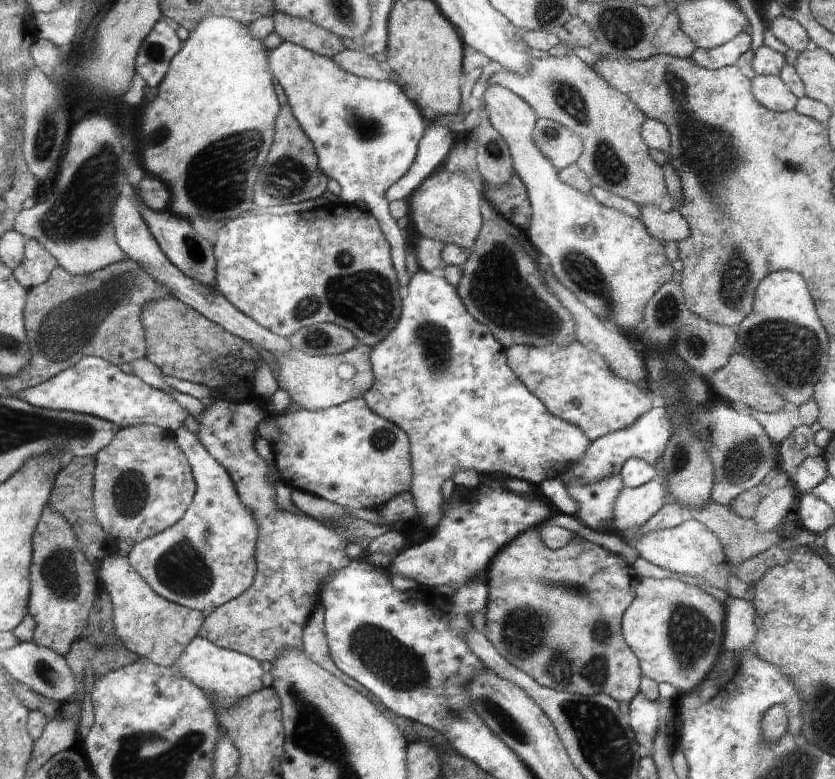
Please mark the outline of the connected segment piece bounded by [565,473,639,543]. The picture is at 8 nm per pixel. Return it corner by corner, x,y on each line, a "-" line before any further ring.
614,473
604,481
595,483
581,483
580,481
566,481
565,487
570,498
578,502
579,509
575,518
586,528
617,535
625,543
629,542
638,532
639,528
614,530
614,503
618,493
624,488
621,473

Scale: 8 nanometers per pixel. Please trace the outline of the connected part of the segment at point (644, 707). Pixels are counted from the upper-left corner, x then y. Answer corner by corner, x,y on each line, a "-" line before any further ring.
639,692
630,702
629,723
635,732
635,739
639,745
648,749
647,755
651,756
653,738
656,736
659,724
660,706
657,701
650,700
644,693

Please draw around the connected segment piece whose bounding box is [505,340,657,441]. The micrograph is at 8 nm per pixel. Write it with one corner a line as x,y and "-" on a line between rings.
577,340
566,348
554,348
552,342
541,347
534,345
509,345
505,353
513,373
548,407
550,414
583,430
591,441
604,435
632,426
640,417
654,408
657,401
639,384
618,376
601,354
582,346

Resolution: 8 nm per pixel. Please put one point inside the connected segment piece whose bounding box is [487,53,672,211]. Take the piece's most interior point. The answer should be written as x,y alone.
565,89

